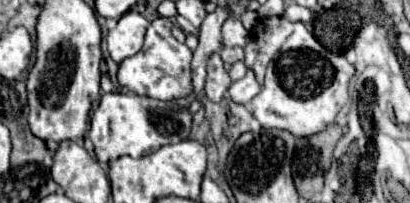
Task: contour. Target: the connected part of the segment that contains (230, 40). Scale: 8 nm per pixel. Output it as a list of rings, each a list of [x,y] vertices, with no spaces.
[[[231,17],[223,23],[223,47],[245,47],[247,41],[249,33],[237,17]]]

